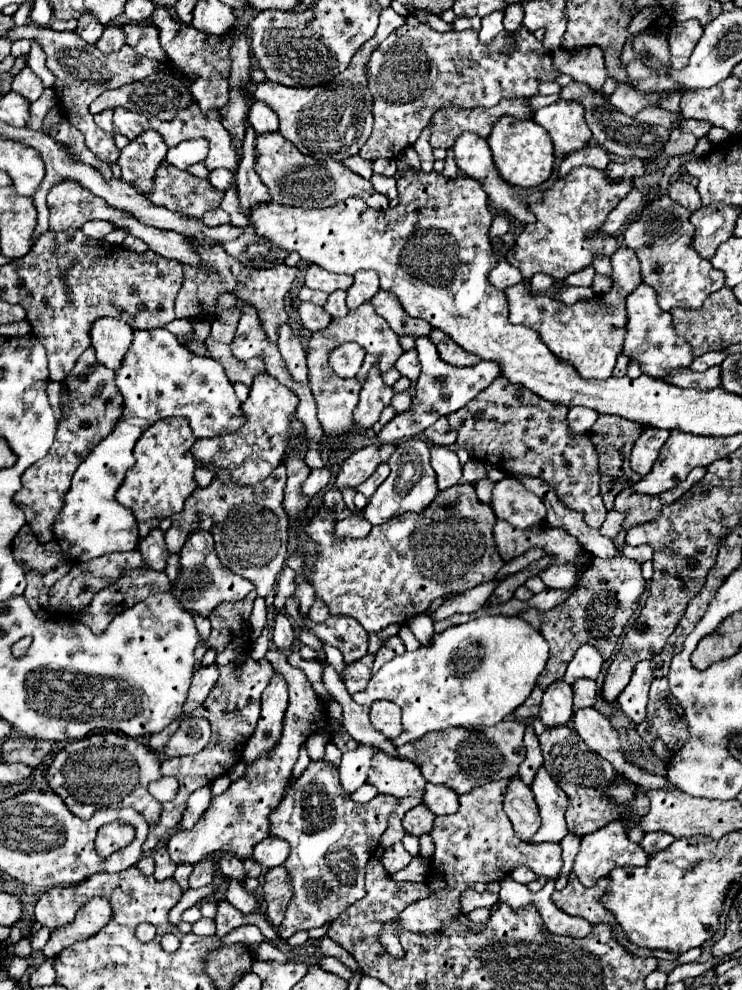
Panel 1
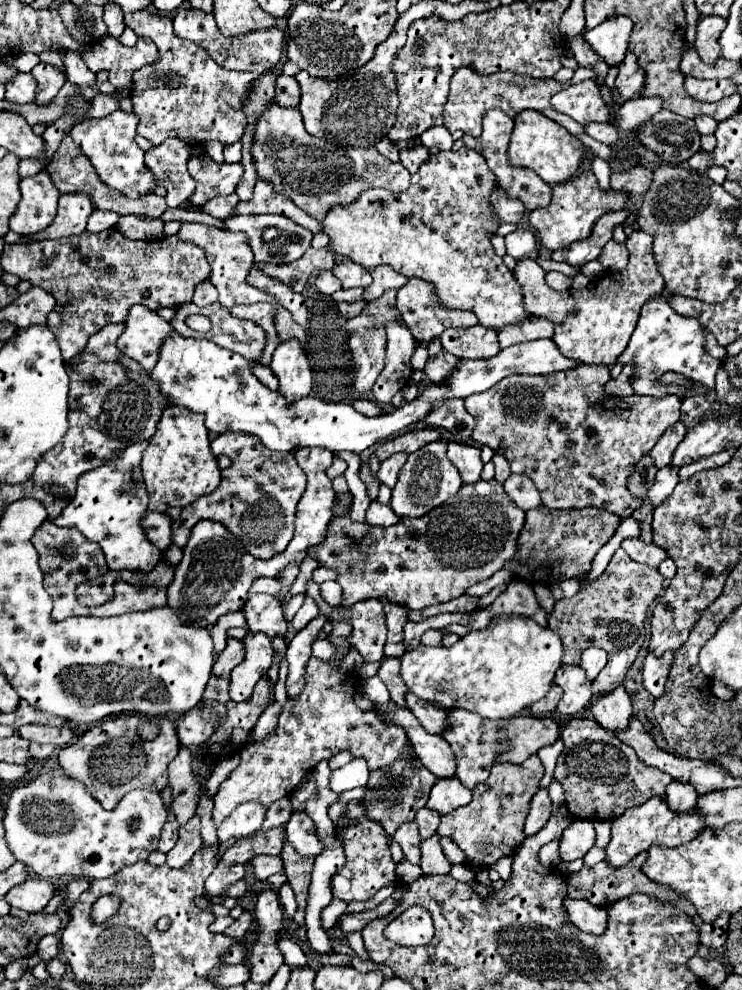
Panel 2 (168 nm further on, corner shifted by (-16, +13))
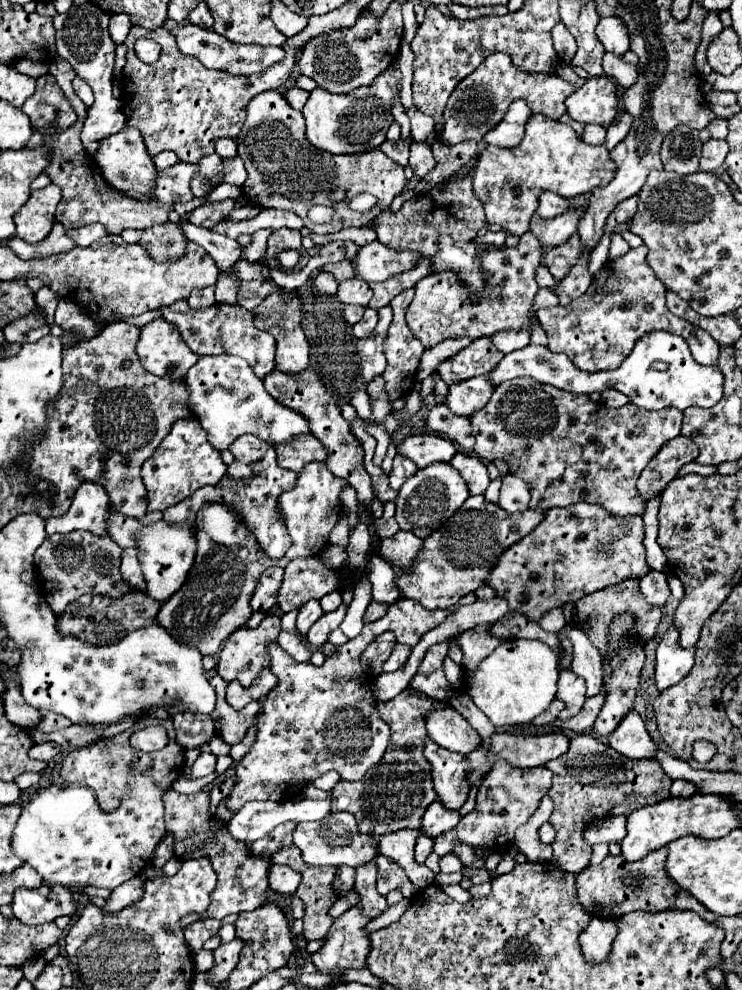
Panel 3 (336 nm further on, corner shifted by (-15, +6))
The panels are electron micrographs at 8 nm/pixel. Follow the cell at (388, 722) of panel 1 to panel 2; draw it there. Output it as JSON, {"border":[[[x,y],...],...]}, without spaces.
{"border":[[[406,693],[406,707],[410,709],[410,713],[420,721],[420,725],[428,731],[428,733],[442,733],[446,727],[446,717],[448,711],[440,709],[438,705],[426,703],[422,699],[418,699],[412,693]]]}

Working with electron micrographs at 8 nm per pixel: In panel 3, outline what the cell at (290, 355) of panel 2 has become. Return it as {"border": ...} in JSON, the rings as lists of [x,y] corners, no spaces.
{"border":[[[273,292],[265,298],[265,302],[261,302],[255,308],[255,316],[253,316],[253,324],[259,330],[267,330],[269,334],[275,336],[277,340],[277,370],[281,372],[289,372],[289,374],[297,374],[307,370],[309,366],[309,342],[303,334],[301,328],[301,298],[293,298],[289,302],[283,302],[281,292]]]}

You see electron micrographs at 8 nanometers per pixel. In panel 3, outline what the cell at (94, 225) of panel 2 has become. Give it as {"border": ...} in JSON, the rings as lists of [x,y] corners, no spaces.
{"border":[[[87,224],[87,226],[81,226],[79,230],[69,230],[67,232],[67,236],[71,236],[71,240],[75,242],[75,246],[81,246],[81,248],[85,248],[91,242],[103,238],[105,234],[107,232],[105,232],[105,228],[101,224]]]}

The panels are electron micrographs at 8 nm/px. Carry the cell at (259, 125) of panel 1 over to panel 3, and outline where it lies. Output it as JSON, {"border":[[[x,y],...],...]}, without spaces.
{"border":[[[293,86],[293,88],[287,90],[285,98],[287,98],[287,102],[291,104],[291,108],[295,108],[295,110],[303,110],[303,106],[305,106],[305,102],[307,102],[307,98],[309,98],[309,92],[305,92],[305,90]]]}

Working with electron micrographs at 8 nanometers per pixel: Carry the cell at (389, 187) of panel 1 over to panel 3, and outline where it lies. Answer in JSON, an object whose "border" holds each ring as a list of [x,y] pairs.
{"border":[[[413,142],[413,144],[411,144],[409,166],[411,166],[413,174],[417,174],[417,176],[421,176],[421,178],[435,168],[435,158],[433,158],[431,148],[429,148],[427,142]]]}

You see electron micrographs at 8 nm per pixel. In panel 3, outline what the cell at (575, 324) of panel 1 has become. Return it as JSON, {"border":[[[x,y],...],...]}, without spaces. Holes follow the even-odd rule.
{"border":[[[641,246],[629,250],[625,256],[607,260],[603,270],[595,274],[589,290],[583,296],[575,298],[575,302],[571,302],[569,306],[541,308],[537,312],[537,318],[547,334],[547,348],[551,352],[567,354],[571,362],[585,372],[615,370],[631,354],[635,342],[643,338],[643,334],[649,334],[651,330],[667,330],[685,338],[693,358],[699,364],[707,366],[717,364],[719,344],[699,326],[681,320],[667,310],[665,306],[667,288],[647,266],[645,256],[647,246]],[[613,268],[623,268],[623,278],[619,278]]]}

